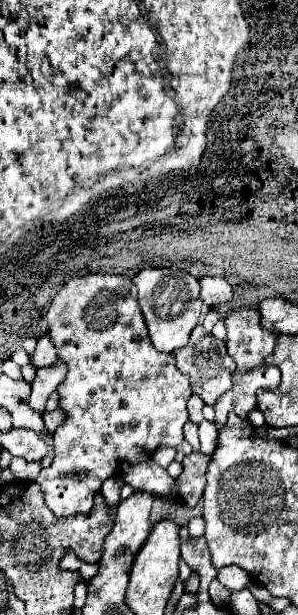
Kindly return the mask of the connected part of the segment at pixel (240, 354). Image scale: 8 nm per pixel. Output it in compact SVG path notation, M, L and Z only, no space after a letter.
M242 306L242 308L236 308L236 310L228 310L224 322L226 322L226 328L228 328L224 342L226 342L228 354L236 362L236 370L234 370L234 376L232 376L234 388L230 392L226 392L224 396L220 396L214 404L214 410L216 410L214 424L216 424L218 430L222 430L226 426L228 414L236 414L238 418L246 420L248 414L258 408L258 400L256 400L258 388L276 388L280 384L280 370L266 364L266 356L276 348L278 334L276 334L276 330L262 328L258 308Z

